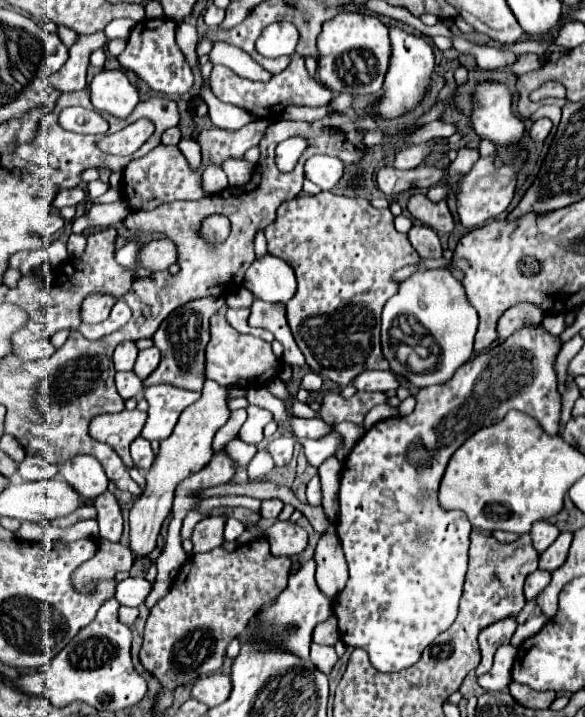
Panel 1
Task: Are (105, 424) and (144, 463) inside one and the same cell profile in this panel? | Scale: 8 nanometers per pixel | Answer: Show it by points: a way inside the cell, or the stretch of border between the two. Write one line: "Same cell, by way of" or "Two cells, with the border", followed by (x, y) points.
Two cells, with the border (134, 466), (134, 461), (130, 454), (130, 446), (131, 443), (135, 439), (137, 439), (137, 437), (140, 436)

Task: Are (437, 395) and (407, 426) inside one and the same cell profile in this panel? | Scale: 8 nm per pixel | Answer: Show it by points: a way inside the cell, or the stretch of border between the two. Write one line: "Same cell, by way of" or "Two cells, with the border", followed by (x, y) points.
Same cell, by way of (429, 411), (421, 428), (406, 428)

